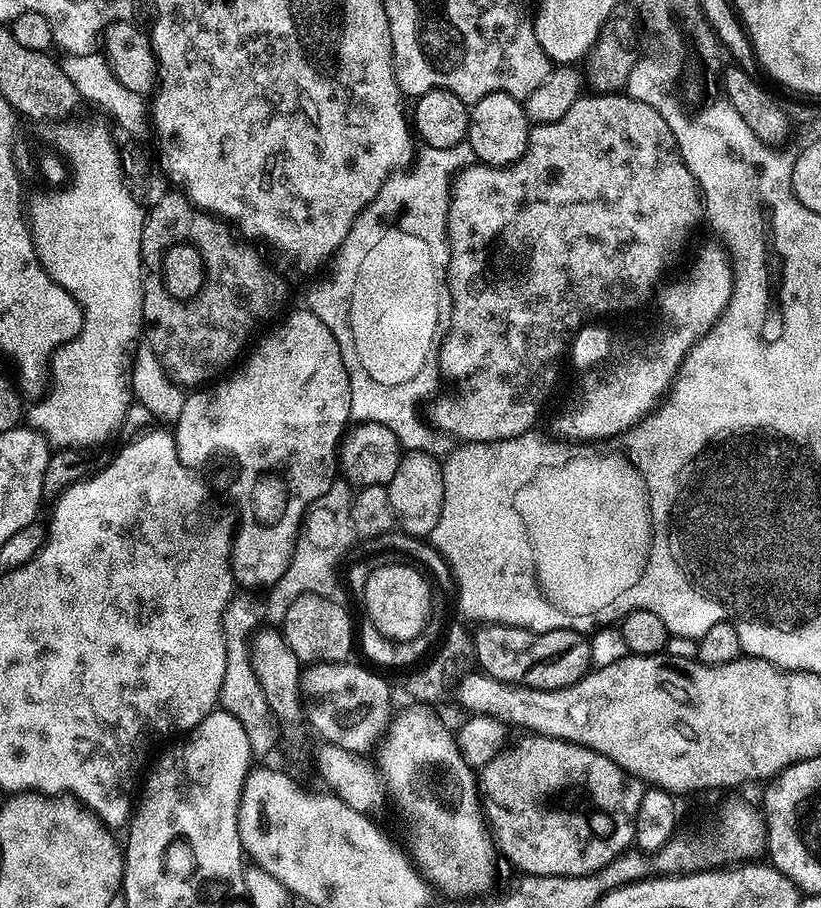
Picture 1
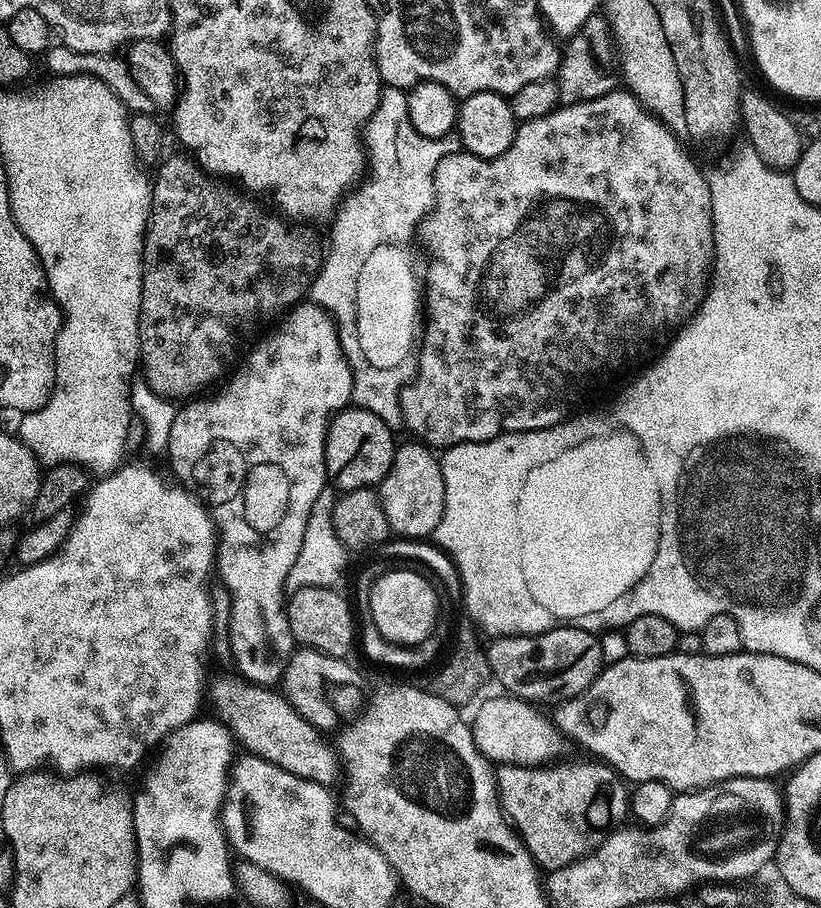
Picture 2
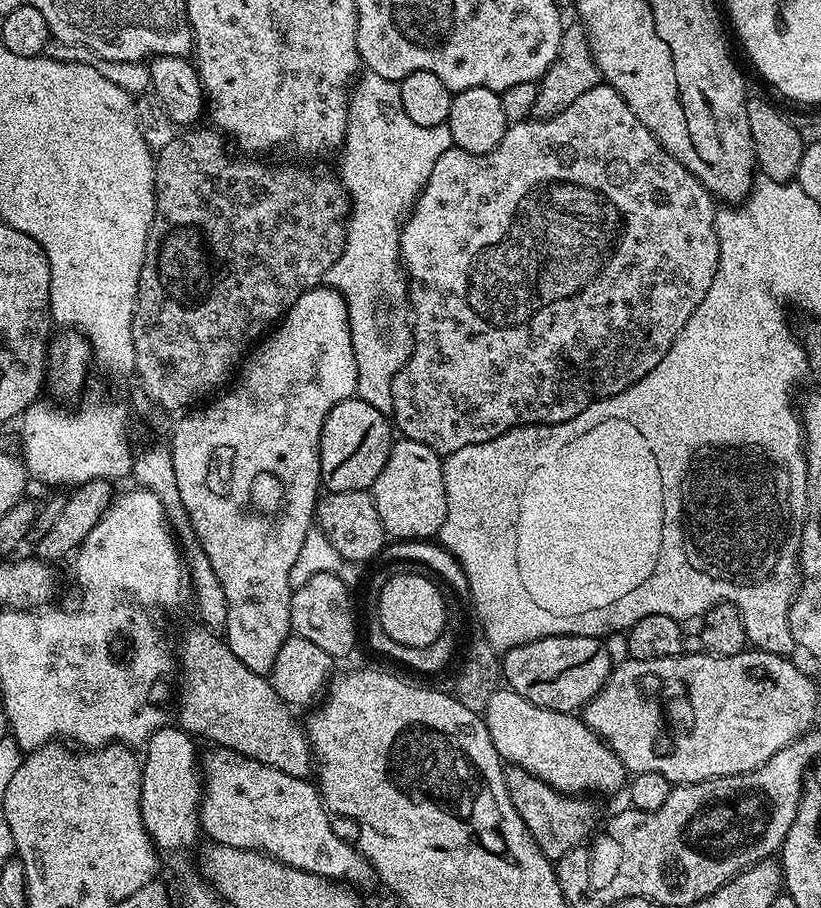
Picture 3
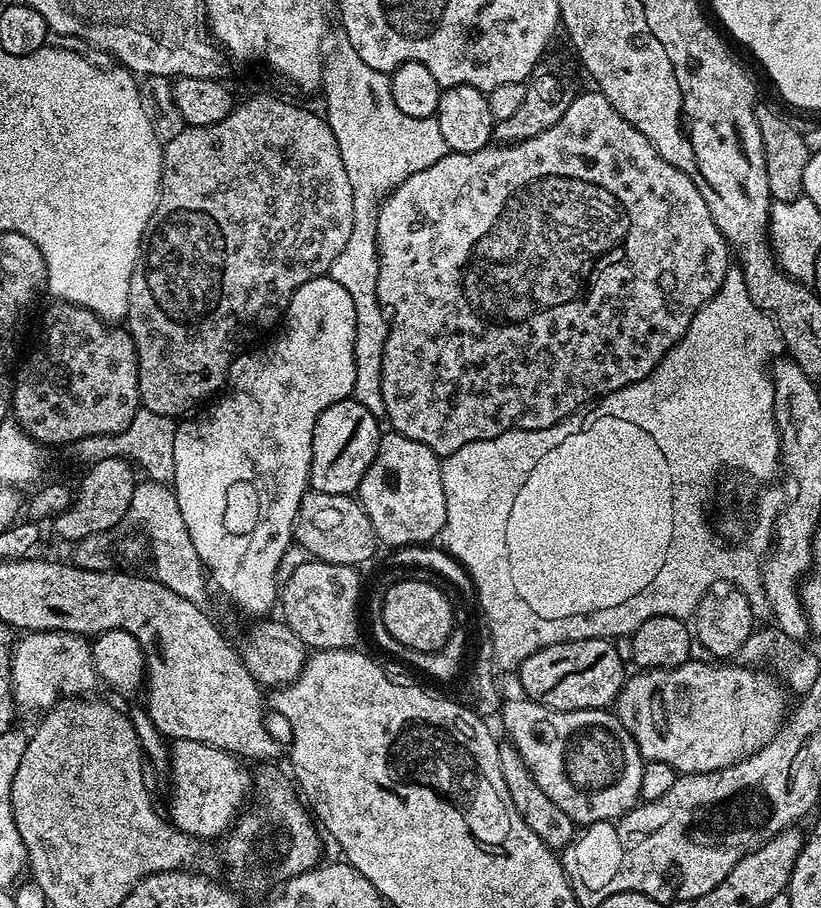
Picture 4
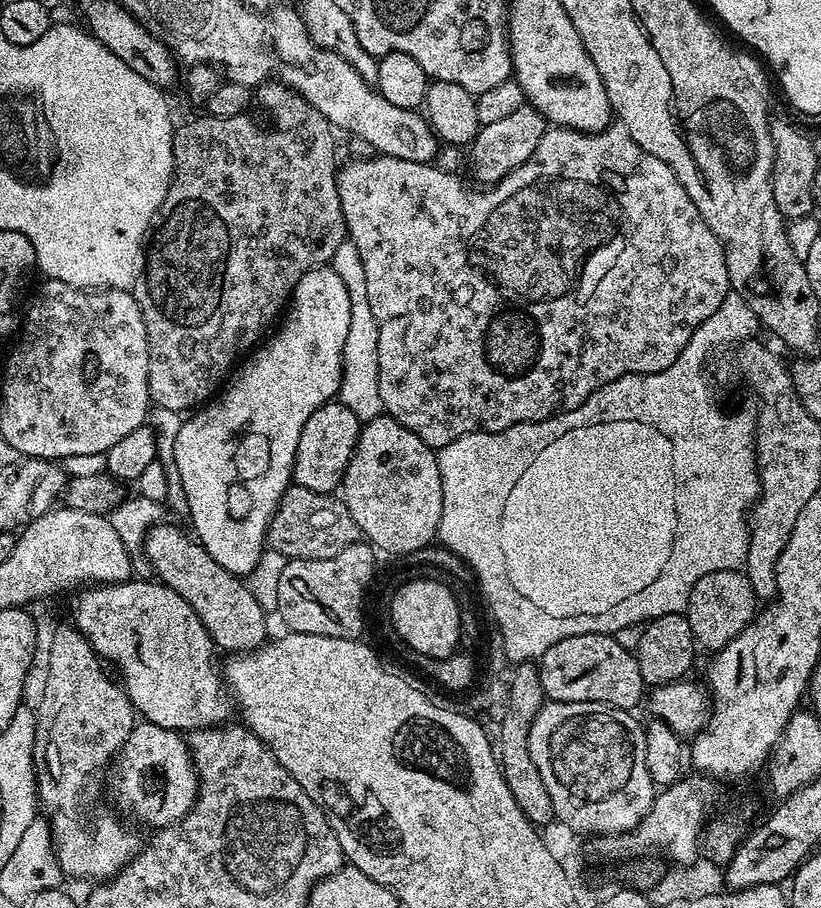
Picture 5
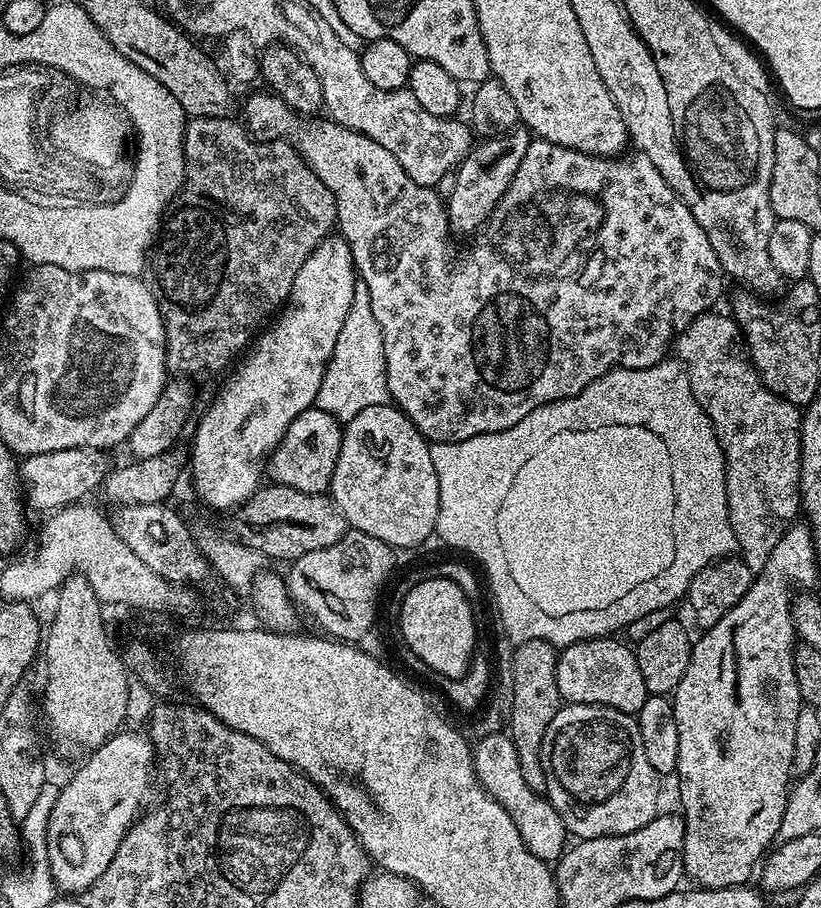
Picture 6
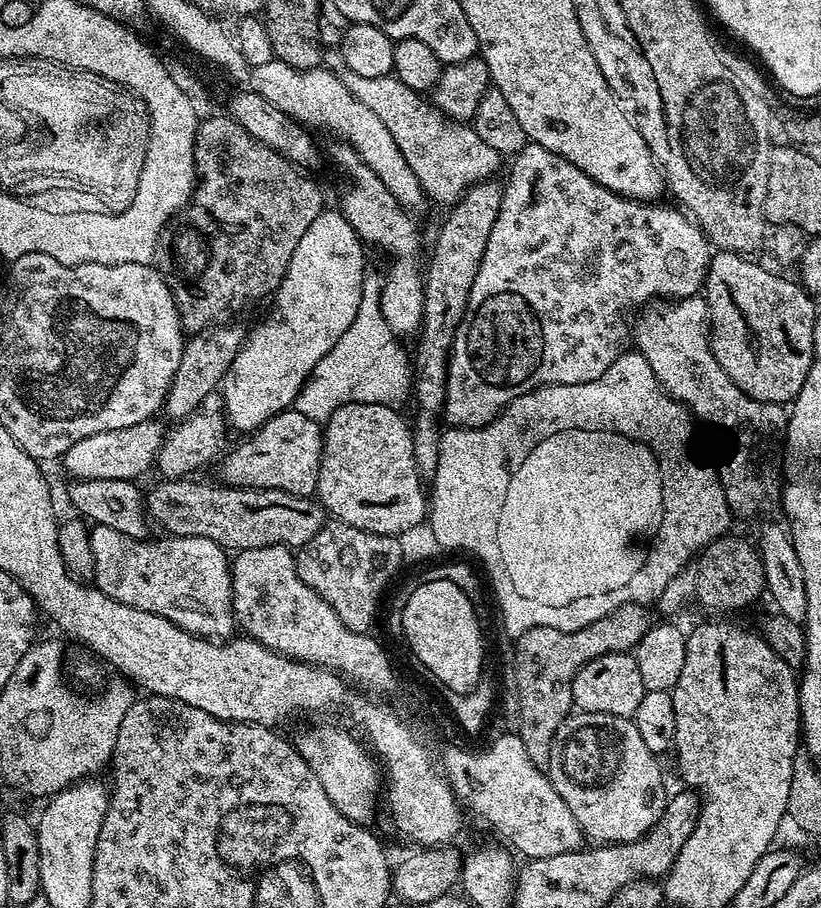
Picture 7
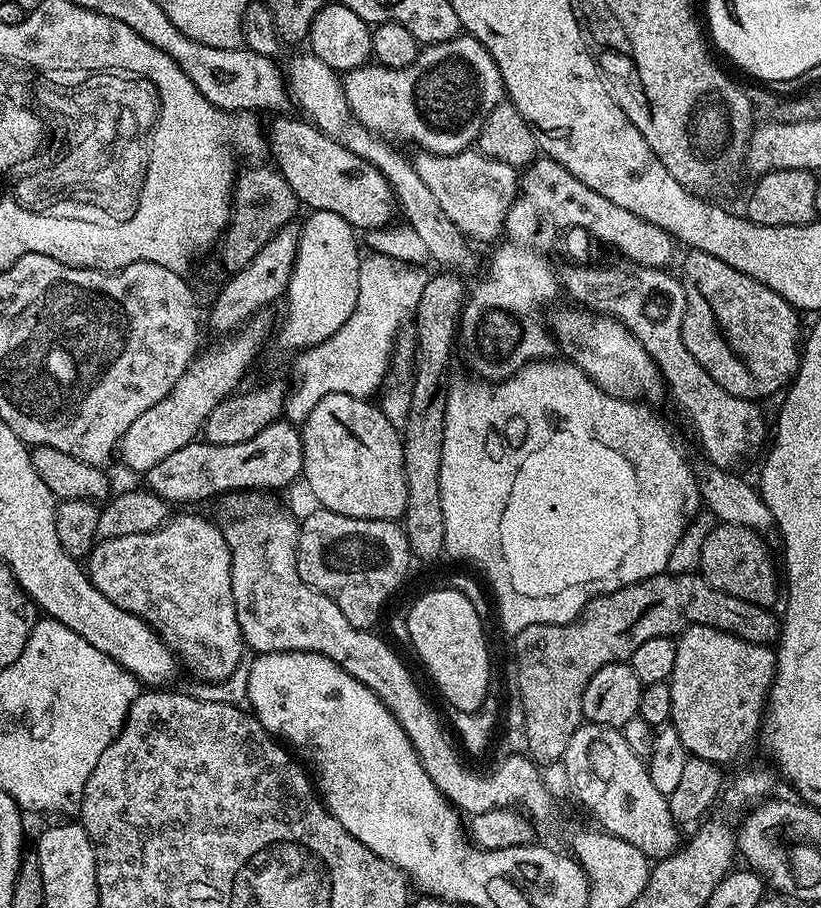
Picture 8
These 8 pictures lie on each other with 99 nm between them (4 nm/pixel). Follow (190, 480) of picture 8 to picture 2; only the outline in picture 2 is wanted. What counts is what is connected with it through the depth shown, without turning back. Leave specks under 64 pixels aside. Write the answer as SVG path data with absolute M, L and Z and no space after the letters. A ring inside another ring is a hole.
M355 406L341 408L329 423L324 447L324 461L331 487L346 493L379 485L396 457L398 440L392 436L395 436L393 429L378 418L378 414Z

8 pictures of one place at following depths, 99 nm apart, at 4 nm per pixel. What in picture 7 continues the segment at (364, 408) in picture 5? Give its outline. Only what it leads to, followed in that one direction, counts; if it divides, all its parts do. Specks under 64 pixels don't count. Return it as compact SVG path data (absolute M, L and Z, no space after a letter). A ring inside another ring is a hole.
M372 270L365 271L364 281L362 282L362 302L358 306L358 314L354 318L354 322L350 322L346 334L342 334L342 338L338 338L338 342L334 342L334 346L328 351L326 358L322 358L322 362L318 362L318 366L314 366L314 370L308 375L308 381L304 383L300 393L296 395L295 411L306 414L306 418L311 420L326 422L334 414L334 410L338 410L347 404L400 406L400 403L407 396L409 399L414 388L414 368L410 363L410 352L409 349L407 352L400 345L403 343L390 330L390 326L382 314L381 289L381 273L379 276Z

